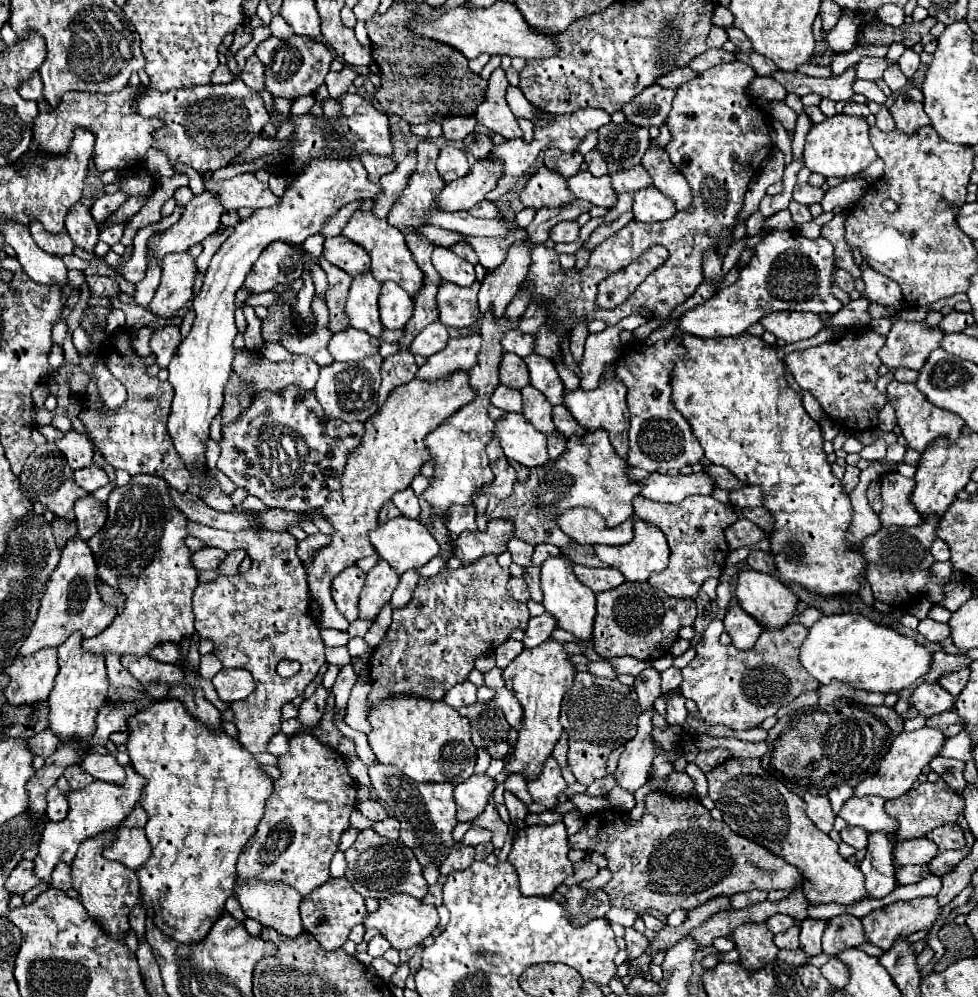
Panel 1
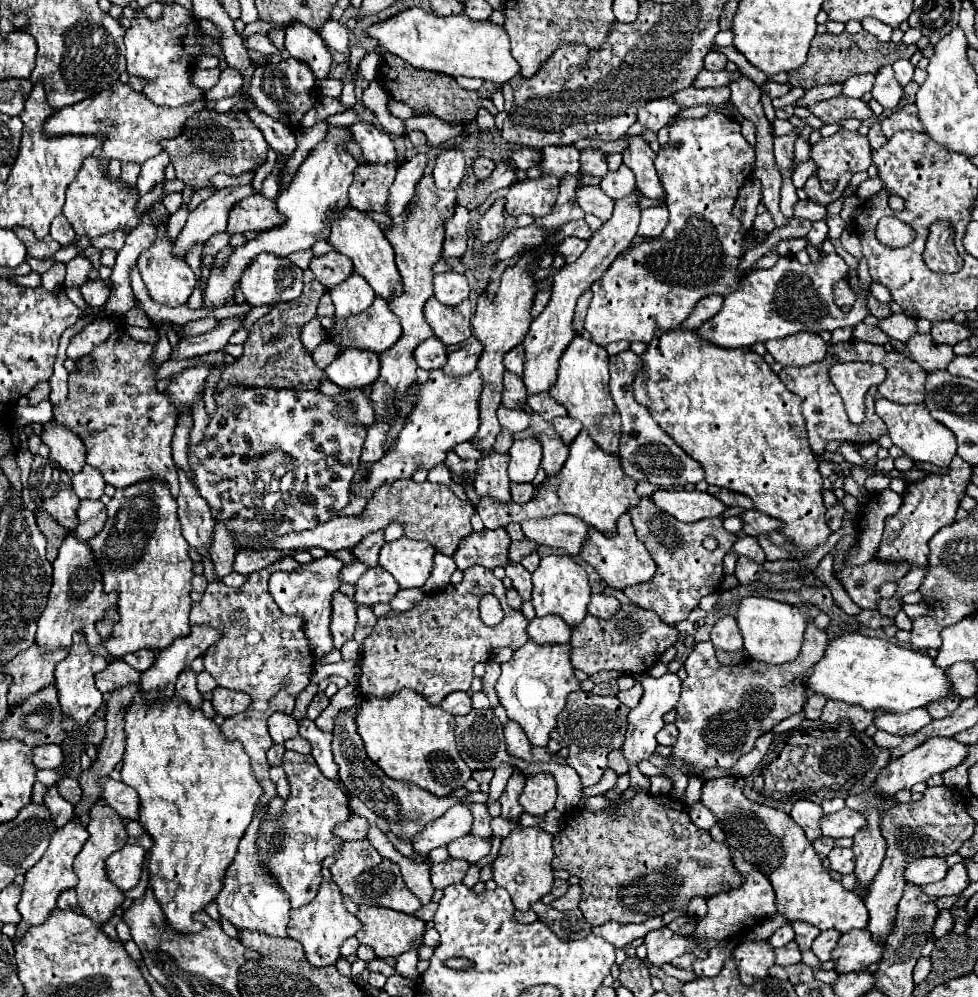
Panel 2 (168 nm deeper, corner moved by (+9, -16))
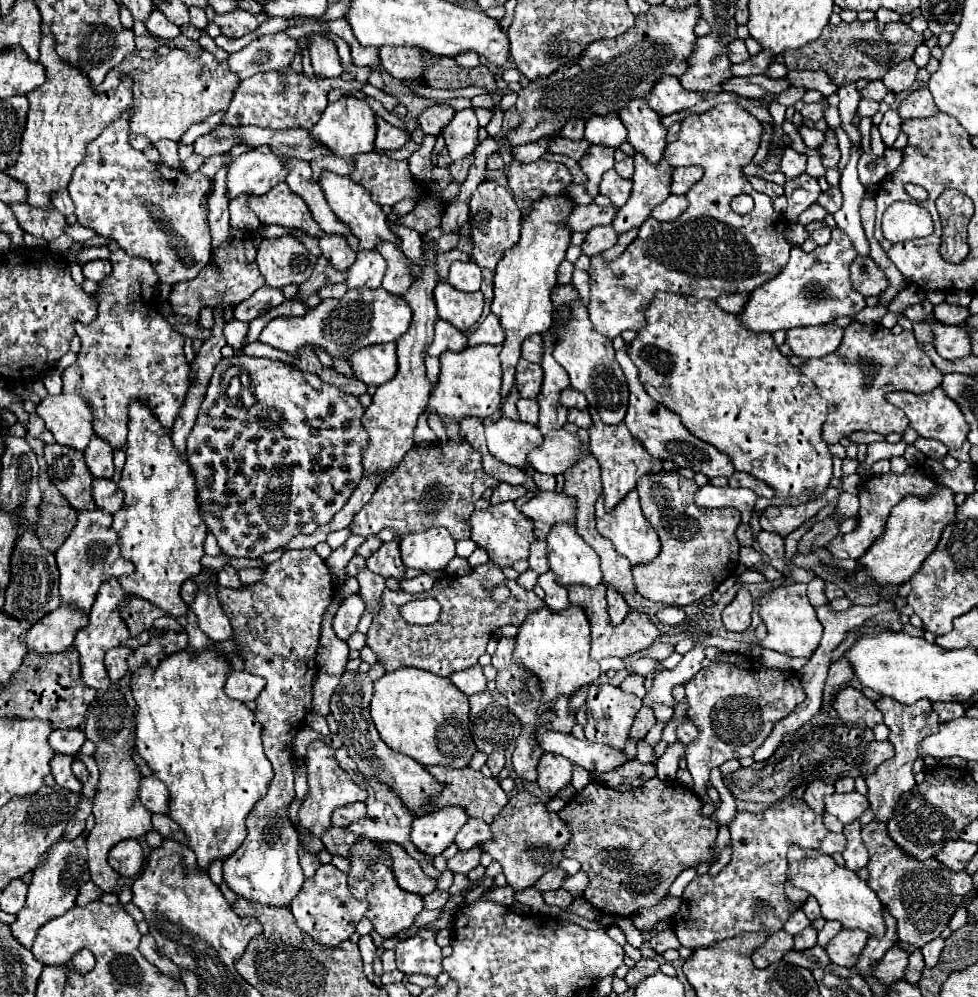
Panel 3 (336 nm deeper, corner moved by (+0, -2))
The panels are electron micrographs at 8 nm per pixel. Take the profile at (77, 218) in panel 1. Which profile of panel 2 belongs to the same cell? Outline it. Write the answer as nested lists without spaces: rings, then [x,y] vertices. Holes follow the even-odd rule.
[[[57,216],[51,224],[51,238],[55,238],[61,246],[69,246],[75,240],[75,230],[67,222],[65,216]]]

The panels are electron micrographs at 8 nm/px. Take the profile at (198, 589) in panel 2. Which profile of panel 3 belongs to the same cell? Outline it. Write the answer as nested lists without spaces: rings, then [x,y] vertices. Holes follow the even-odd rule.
[[[194,580],[184,582],[184,586],[182,586],[182,600],[184,600],[186,604],[192,604],[194,598],[196,598],[196,592],[198,592],[198,590],[200,590],[200,586],[196,586]]]

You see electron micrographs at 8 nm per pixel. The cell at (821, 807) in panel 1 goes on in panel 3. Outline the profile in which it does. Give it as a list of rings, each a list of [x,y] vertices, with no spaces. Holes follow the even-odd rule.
[[[814,780],[806,792],[804,792],[804,798],[808,798],[808,804],[812,804],[812,808],[816,810],[816,814],[822,814],[824,812],[824,796],[826,794],[832,794],[834,792],[834,786],[824,782],[824,780]]]

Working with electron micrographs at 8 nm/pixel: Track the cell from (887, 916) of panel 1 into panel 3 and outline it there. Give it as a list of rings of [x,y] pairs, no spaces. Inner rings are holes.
[[[840,930],[828,942],[826,954],[834,964],[852,968],[858,962],[858,956],[866,946],[866,940],[868,940],[868,934],[864,934],[862,930]]]

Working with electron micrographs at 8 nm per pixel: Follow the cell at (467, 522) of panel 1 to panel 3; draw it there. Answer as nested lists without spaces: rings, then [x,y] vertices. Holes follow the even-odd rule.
[[[448,440],[436,444],[442,446],[414,446],[406,452],[396,470],[386,474],[370,502],[354,516],[350,524],[354,534],[370,536],[378,534],[382,528],[390,528],[396,536],[404,536],[444,526],[454,540],[470,538],[470,516],[474,512],[474,502],[484,494],[486,488],[498,486],[500,480],[484,472],[482,454],[466,440]]]

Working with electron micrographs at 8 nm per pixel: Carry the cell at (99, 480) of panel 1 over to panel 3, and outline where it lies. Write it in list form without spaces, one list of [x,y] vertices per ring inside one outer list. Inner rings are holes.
[[[94,434],[84,450],[84,458],[94,478],[106,478],[106,480],[112,478],[114,464],[112,464],[112,446],[108,444],[108,440]]]

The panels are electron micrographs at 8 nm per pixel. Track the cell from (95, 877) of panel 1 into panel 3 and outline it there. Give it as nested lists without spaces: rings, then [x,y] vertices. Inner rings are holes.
[[[120,680],[120,682],[112,682],[108,690],[100,692],[88,708],[86,726],[84,726],[86,738],[96,744],[94,760],[100,768],[100,782],[92,802],[92,814],[96,818],[96,824],[86,838],[88,866],[90,866],[92,882],[104,892],[112,892],[118,882],[116,872],[108,864],[108,850],[122,840],[138,838],[148,830],[152,830],[152,824],[150,824],[152,812],[142,806],[138,796],[138,784],[142,780],[142,774],[136,762],[132,760],[134,748],[130,748],[128,744],[130,732],[134,728],[134,712],[130,710],[124,698],[126,688],[128,688],[128,680]]]

